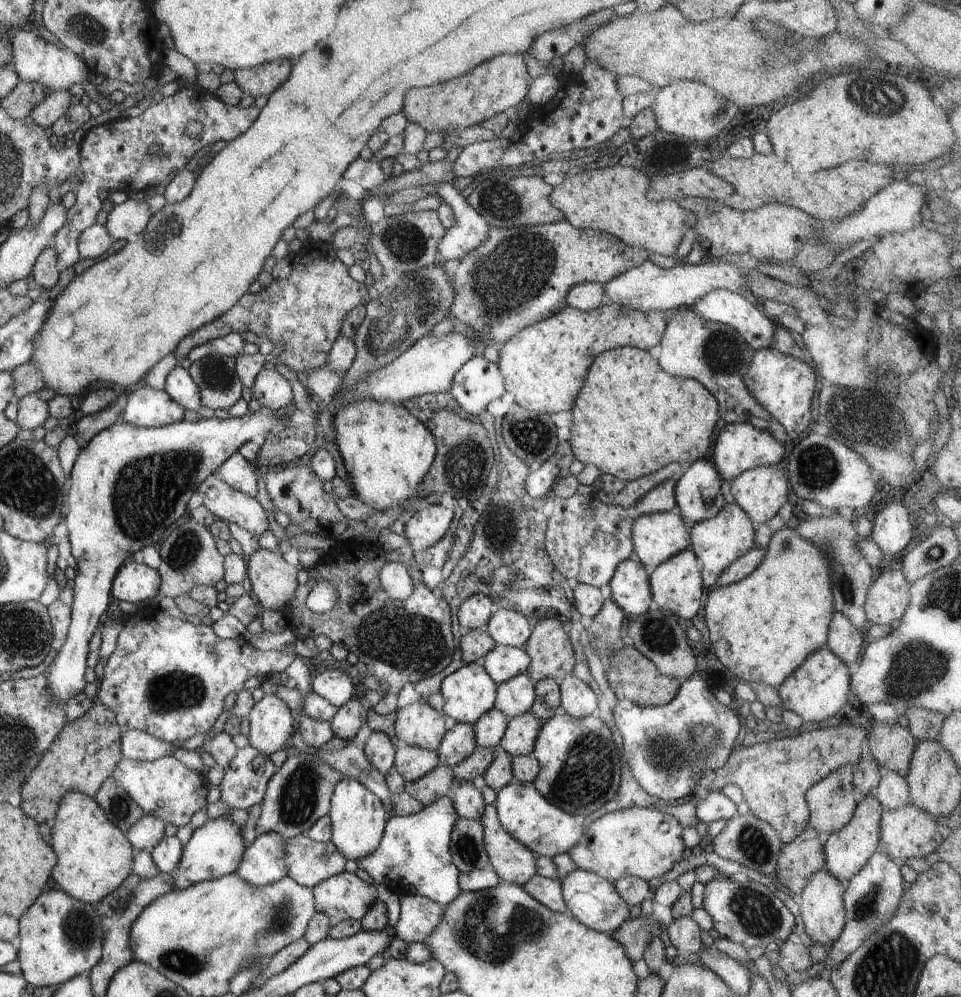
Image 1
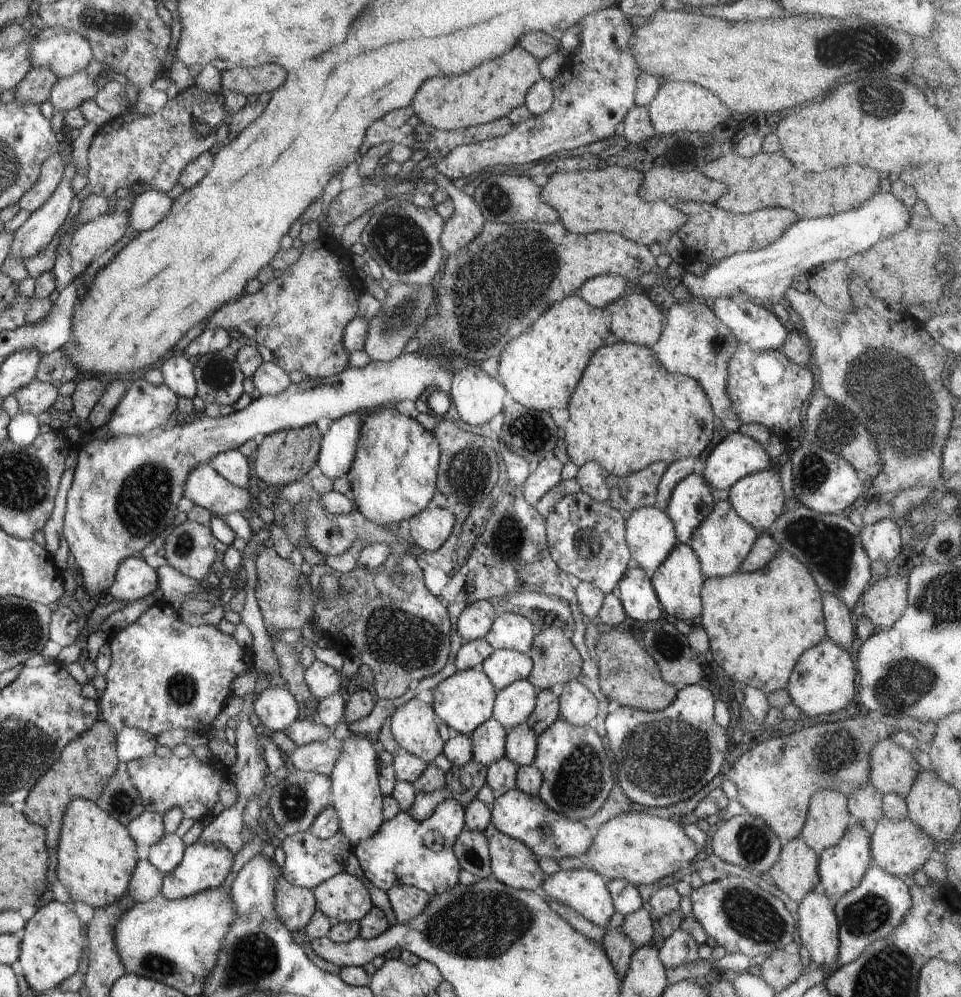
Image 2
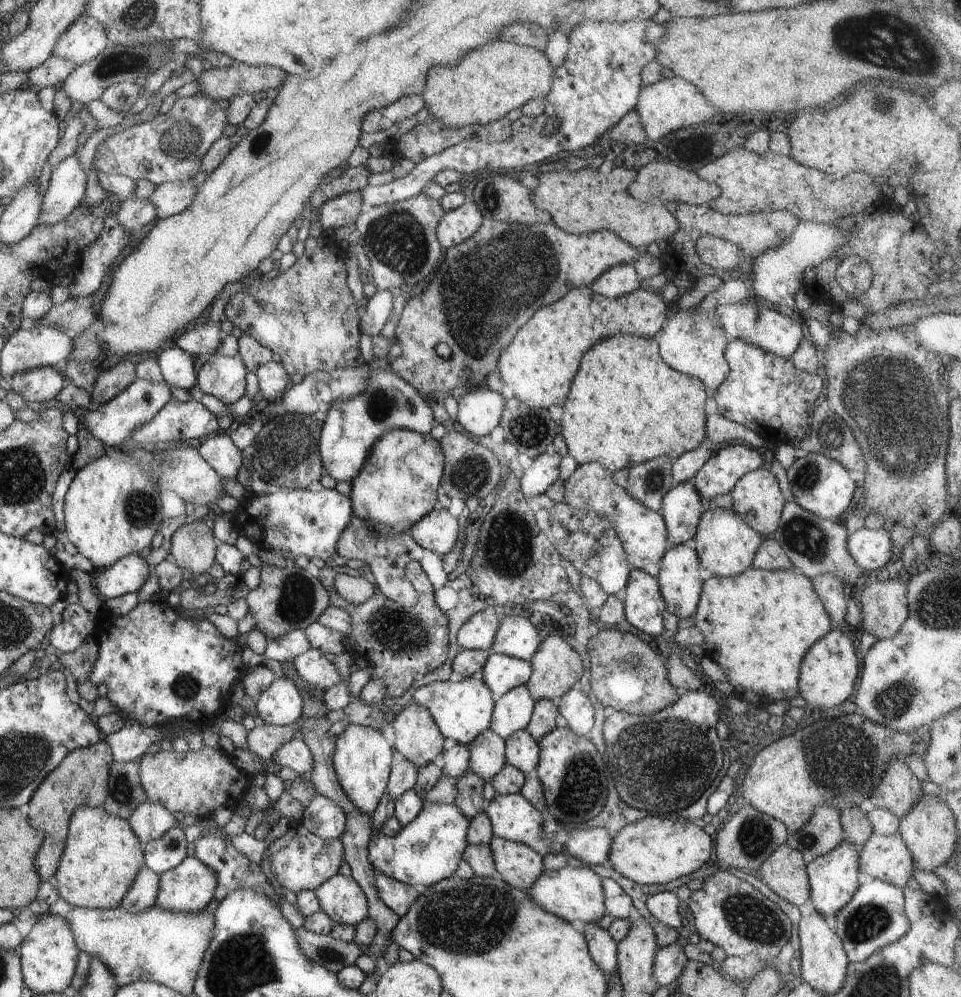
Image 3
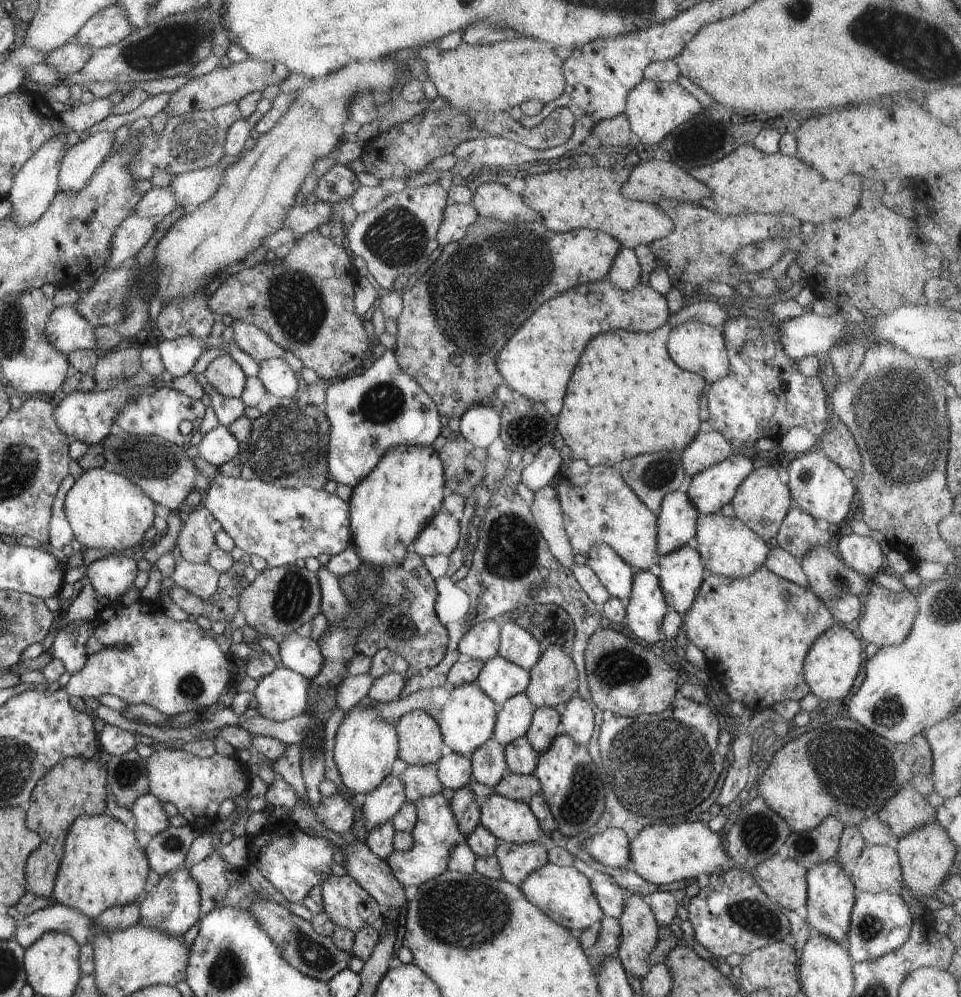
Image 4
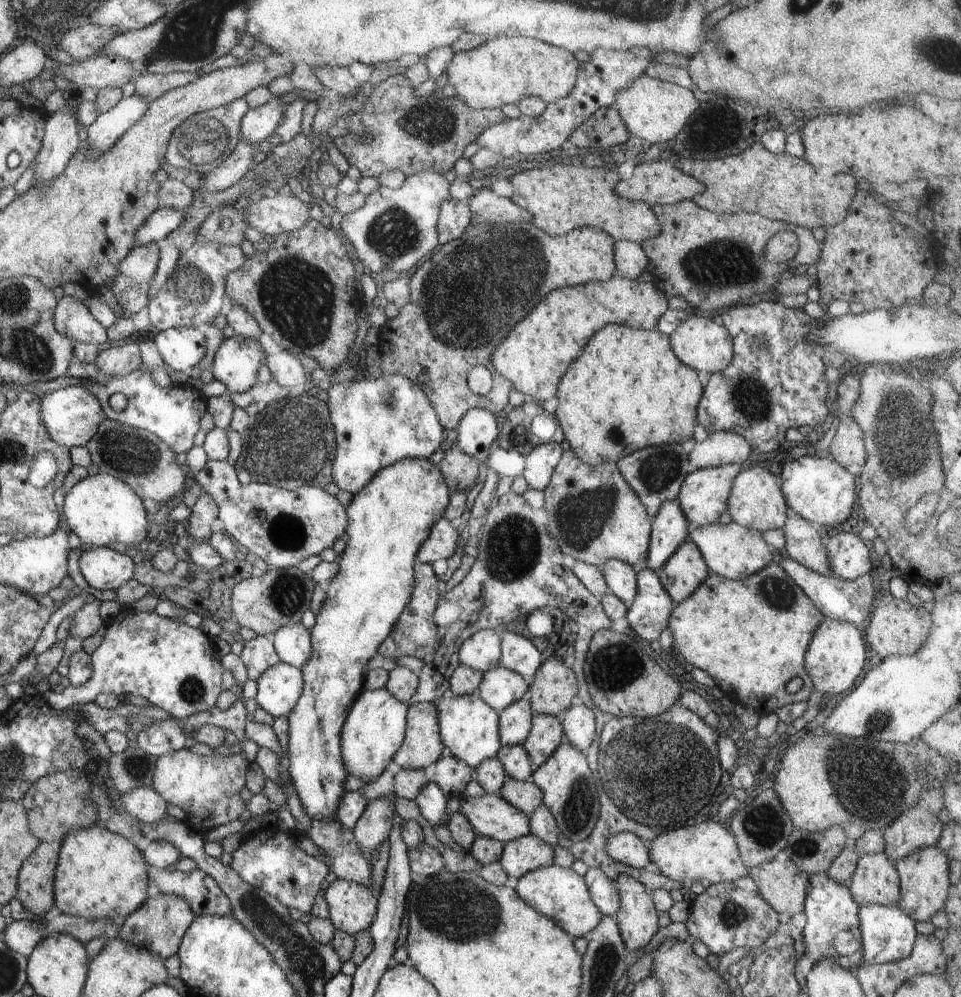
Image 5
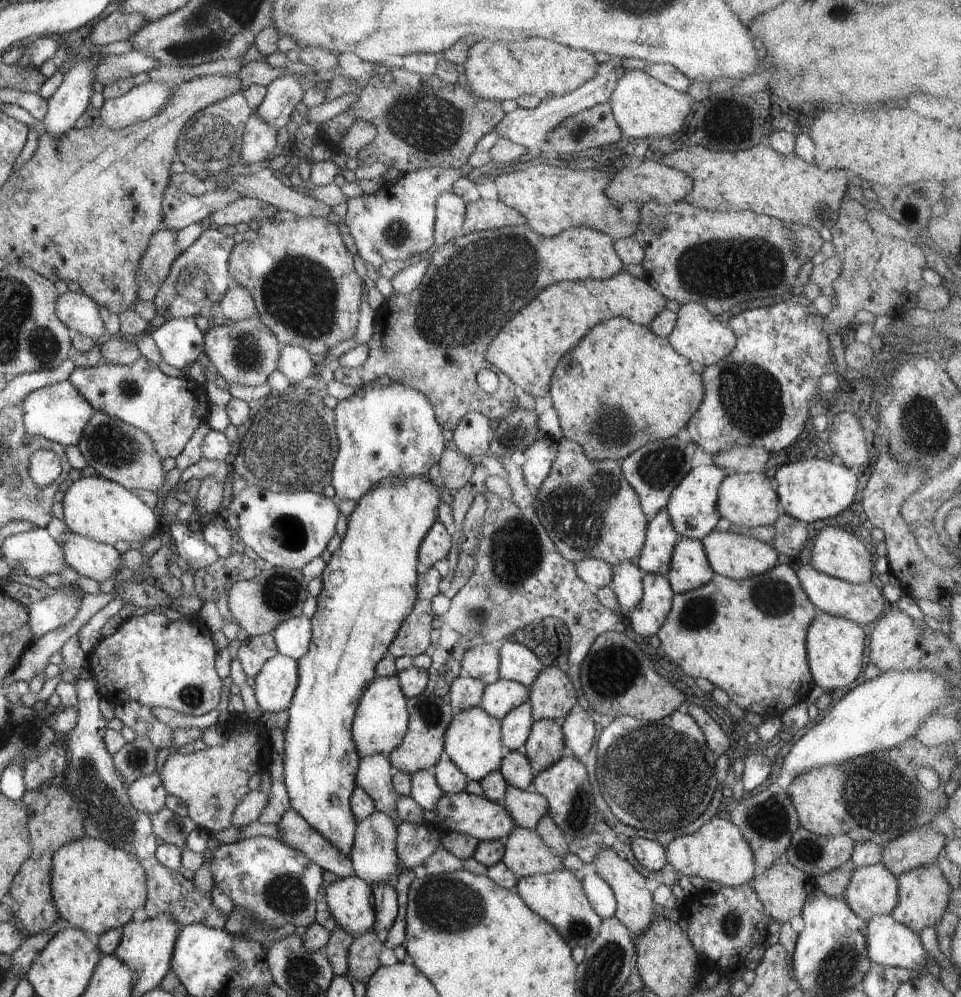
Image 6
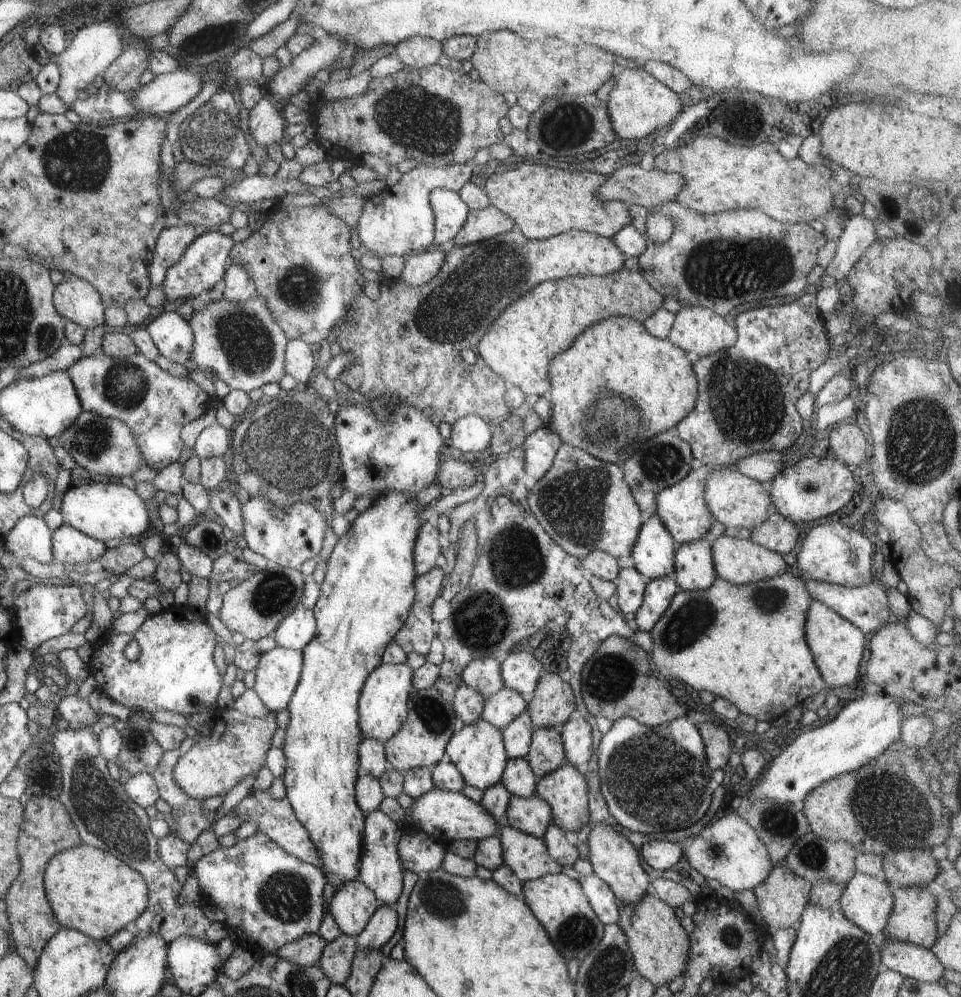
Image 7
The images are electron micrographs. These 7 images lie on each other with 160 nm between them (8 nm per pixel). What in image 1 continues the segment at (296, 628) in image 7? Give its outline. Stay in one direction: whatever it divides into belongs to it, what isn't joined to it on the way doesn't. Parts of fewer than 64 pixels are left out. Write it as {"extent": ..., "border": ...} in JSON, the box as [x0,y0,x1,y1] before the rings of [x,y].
{"extent":[311,667,356,709],"border":[[[330,667],[314,673],[311,677],[312,691],[331,702],[337,709],[356,696],[356,683],[347,672]]]}

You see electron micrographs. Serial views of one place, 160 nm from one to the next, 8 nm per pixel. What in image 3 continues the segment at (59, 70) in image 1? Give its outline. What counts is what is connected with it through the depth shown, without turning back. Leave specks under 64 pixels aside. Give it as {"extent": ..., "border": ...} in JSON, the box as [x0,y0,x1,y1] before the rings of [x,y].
{"extent":[51,15,108,67],"border":[[[82,15],[57,40],[51,56],[69,60],[79,67],[96,58],[108,44],[104,25],[96,19]]]}

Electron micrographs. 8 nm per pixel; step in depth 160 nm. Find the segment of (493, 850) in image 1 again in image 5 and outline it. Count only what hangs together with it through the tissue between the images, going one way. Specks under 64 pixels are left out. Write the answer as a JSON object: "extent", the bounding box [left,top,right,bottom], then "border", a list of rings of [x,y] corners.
{"extent":[499,833,553,878],"border":[[[532,833],[505,843],[499,858],[502,868],[514,878],[553,864],[553,846]]]}

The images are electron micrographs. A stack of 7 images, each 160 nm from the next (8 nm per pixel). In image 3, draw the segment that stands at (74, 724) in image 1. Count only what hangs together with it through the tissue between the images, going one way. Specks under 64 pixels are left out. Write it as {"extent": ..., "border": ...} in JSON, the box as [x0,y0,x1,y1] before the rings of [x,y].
{"extent":[28,740,112,882],"border":[[[98,740],[93,745],[70,752],[29,800],[28,816],[34,820],[33,827],[46,832],[46,848],[38,851],[36,858],[37,871],[42,872],[43,882],[56,875],[68,840],[69,820],[73,812],[86,805],[101,807],[110,795],[108,772],[112,772],[112,755],[107,740]]]}

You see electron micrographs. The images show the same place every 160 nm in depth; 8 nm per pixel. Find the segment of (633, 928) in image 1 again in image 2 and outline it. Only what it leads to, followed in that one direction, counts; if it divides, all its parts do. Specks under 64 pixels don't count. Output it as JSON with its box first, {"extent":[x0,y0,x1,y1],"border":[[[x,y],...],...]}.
{"extent":[602,926,635,980],"border":[[[618,926],[618,928],[610,928],[610,930],[606,929],[602,946],[604,952],[608,954],[610,962],[614,964],[618,978],[622,980],[628,971],[630,954],[632,954],[632,950],[635,948],[634,944],[630,944],[626,932],[622,930],[622,927]]]}

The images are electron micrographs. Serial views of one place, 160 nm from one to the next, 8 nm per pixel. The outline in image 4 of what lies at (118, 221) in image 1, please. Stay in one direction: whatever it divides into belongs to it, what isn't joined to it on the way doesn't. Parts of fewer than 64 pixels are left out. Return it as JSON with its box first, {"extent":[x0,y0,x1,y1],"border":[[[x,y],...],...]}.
{"extent":[168,165,225,210],"border":[[[214,165],[173,177],[168,188],[175,197],[177,206],[191,210],[214,196],[222,184],[225,170]]]}

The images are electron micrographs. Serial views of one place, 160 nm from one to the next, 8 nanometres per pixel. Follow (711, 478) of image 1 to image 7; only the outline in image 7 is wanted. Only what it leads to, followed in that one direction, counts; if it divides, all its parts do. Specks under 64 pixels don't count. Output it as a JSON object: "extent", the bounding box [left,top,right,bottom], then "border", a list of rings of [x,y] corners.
{"extent":[631,514,678,580],"border":[[[657,514],[640,527],[631,556],[635,569],[650,580],[673,576],[678,545]]]}

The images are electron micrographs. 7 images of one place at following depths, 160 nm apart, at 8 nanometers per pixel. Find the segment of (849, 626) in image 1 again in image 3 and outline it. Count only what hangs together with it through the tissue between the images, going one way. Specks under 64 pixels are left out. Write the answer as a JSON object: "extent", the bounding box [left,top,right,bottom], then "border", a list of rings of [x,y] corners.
{"extent":[811,575,848,629],"border":[[[820,575],[811,579],[816,594],[820,597],[833,628],[840,629],[846,622],[848,589],[832,575]]]}

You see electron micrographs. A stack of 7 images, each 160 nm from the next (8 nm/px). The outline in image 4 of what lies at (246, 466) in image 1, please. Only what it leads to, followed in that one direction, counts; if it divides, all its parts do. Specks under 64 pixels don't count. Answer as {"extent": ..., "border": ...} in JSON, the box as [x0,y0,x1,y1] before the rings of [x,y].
{"extent":[195,425,240,466],"border":[[[219,425],[205,436],[198,436],[195,441],[198,457],[214,466],[222,466],[237,457],[240,450],[239,442],[232,436],[228,427]]]}

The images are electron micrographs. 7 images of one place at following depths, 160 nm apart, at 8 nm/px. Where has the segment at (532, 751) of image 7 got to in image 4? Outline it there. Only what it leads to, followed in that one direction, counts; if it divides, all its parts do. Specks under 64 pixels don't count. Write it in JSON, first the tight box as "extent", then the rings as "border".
{"extent":[525,707,561,754],"border":[[[538,707],[531,718],[531,725],[525,737],[532,748],[540,754],[553,743],[560,726],[561,718],[554,707]]]}

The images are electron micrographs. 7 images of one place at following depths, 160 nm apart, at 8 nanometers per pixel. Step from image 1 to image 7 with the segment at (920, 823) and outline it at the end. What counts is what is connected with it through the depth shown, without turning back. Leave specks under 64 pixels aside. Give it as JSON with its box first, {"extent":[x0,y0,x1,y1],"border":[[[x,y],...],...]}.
{"extent":[840,872,892,936],"border":[[[856,872],[843,888],[840,911],[866,934],[880,936],[892,913],[891,890],[892,886],[883,877]]]}

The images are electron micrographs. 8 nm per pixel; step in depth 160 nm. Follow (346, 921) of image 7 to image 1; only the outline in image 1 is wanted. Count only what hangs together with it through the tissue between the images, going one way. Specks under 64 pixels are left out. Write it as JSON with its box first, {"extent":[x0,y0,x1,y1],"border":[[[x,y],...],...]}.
{"extent":[312,871,378,923],"border":[[[342,871],[317,884],[312,890],[315,898],[315,909],[318,913],[329,916],[334,923],[352,919],[360,920],[368,909],[378,900],[376,887],[362,873]]]}

